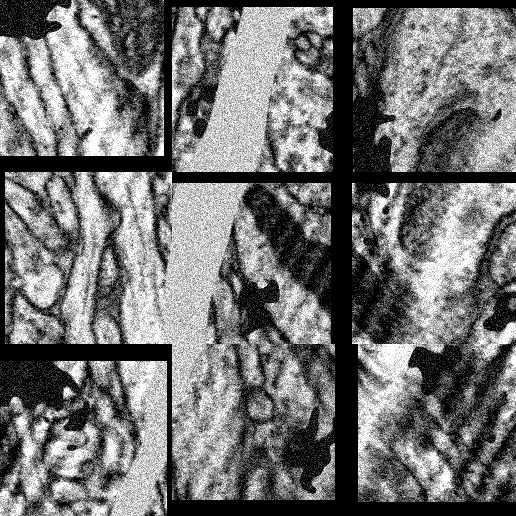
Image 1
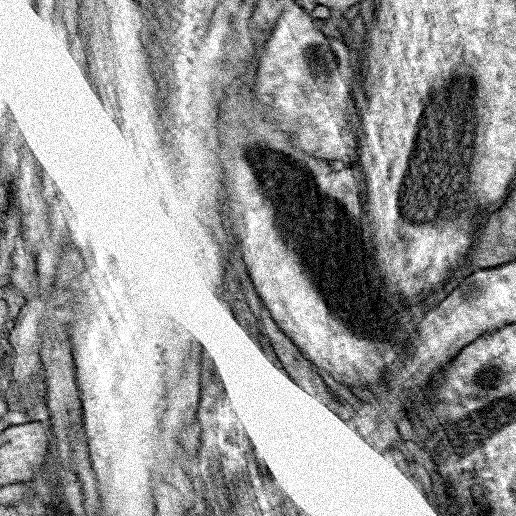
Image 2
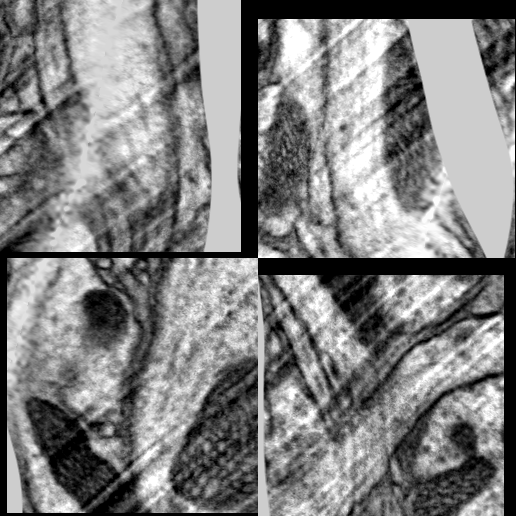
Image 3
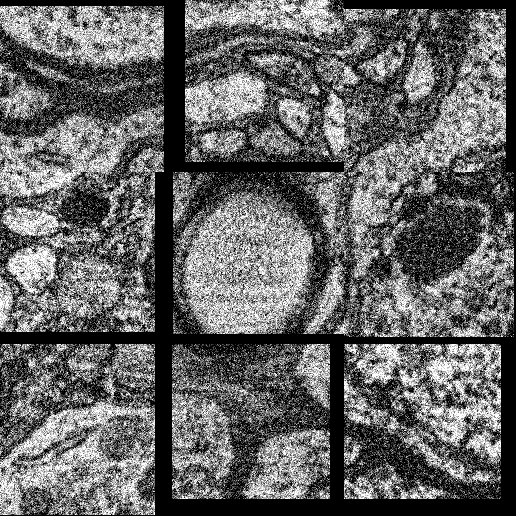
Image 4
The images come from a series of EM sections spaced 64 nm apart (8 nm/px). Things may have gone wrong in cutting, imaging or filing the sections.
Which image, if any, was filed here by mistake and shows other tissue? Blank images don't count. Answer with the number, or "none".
4

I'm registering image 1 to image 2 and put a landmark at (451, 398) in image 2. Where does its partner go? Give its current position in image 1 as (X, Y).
(497, 405)

